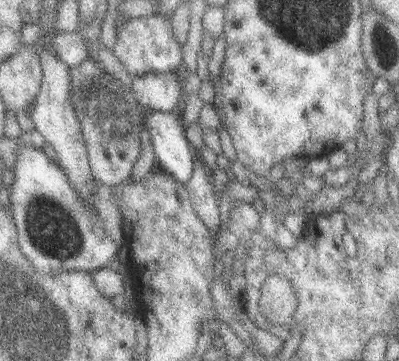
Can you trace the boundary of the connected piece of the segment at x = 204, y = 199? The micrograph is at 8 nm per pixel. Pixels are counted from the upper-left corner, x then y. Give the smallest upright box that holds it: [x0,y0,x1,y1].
[184,152,221,237]

